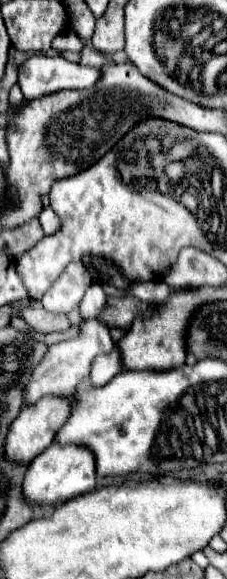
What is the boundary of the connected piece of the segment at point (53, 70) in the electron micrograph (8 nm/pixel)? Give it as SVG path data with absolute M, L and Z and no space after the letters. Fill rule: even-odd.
M29 56L17 72L21 92L27 100L65 88L95 86L101 80L99 68L79 66L61 56Z

